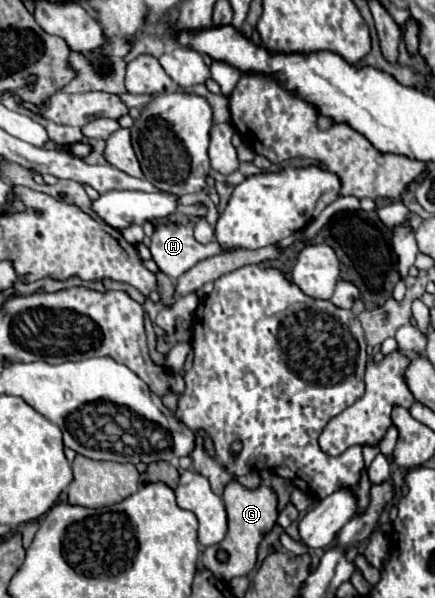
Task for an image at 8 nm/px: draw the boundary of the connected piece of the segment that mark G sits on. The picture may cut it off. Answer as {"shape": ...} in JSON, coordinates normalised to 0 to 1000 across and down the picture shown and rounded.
{"shape":[[[529,804],[515,818],[515,844],[524,858],[524,891],[515,905],[506,905],[492,918],[515,921],[524,928],[520,938],[501,938],[497,928],[464,928],[464,941],[474,952],[483,952],[501,968],[529,972],[552,962],[570,962],[589,945],[589,918],[602,898],[630,881],[639,868],[634,855],[634,824],[621,814],[593,814],[593,818],[566,818],[547,804]]]}

